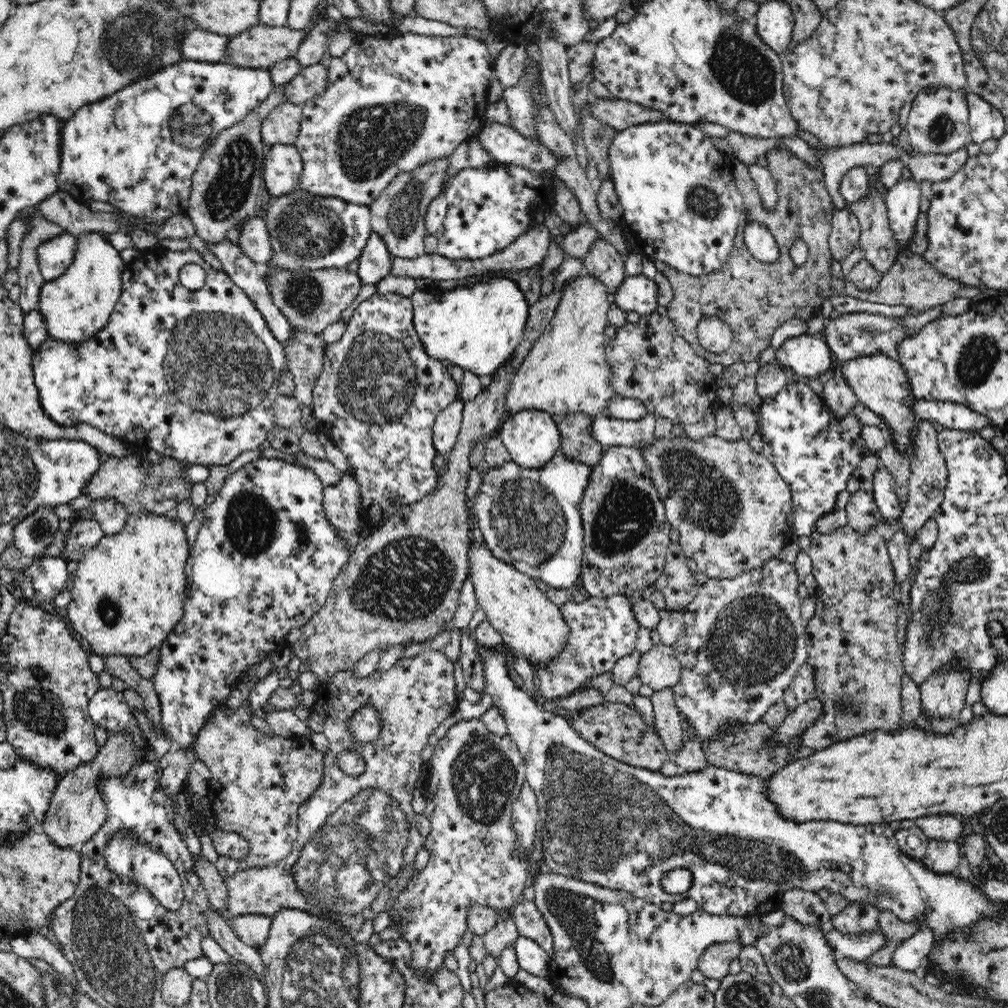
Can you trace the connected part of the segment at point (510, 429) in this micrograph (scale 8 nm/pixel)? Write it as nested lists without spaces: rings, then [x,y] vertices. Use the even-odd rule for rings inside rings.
[[[524,410],[513,415],[507,416],[502,422],[498,434],[508,449],[511,460],[526,469],[539,469],[547,465],[561,448],[557,418],[540,410]]]

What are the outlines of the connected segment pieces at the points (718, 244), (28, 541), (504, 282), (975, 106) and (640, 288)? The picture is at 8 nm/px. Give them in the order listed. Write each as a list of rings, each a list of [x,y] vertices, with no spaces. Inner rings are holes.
[[[662,121],[634,125],[626,130],[619,131],[609,146],[609,176],[611,176],[614,181],[617,197],[623,209],[622,224],[624,232],[629,241],[634,245],[634,248],[641,252],[643,256],[662,261],[671,268],[690,276],[704,276],[704,274],[712,274],[716,270],[723,269],[724,262],[726,262],[728,255],[732,252],[734,236],[736,236],[736,232],[738,232],[745,212],[743,196],[736,186],[730,158],[731,157],[722,154],[714,147],[714,144],[710,141],[710,136],[704,133],[699,125]]]
[[[38,509],[14,527],[13,544],[18,551],[26,556],[36,556],[46,551],[54,534],[58,532],[59,518],[52,509]]]
[[[494,276],[488,282],[478,282],[472,286],[446,291],[441,296],[436,296],[432,291],[419,290],[409,297],[413,305],[412,324],[428,357],[442,361],[442,363],[448,361],[450,364],[464,369],[464,372],[471,371],[483,381],[494,376],[497,370],[510,360],[524,336],[529,305],[517,283],[505,277],[497,277],[499,276]]]
[[[968,91],[967,103],[972,143],[979,145],[990,138],[999,139],[1004,134],[1004,126],[1006,126],[1004,117],[996,107]]]
[[[626,276],[617,287],[616,293],[611,296],[612,303],[625,314],[637,313],[640,316],[654,314],[657,307],[658,288],[656,282],[639,276]]]

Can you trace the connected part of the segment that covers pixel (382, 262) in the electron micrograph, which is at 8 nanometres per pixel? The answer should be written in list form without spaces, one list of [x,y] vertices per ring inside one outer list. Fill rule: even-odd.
[[[373,232],[359,258],[357,276],[360,278],[361,287],[375,285],[389,276],[393,257],[380,235]]]

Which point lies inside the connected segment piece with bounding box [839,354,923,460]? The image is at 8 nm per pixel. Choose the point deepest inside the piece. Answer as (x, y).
(880, 383)

